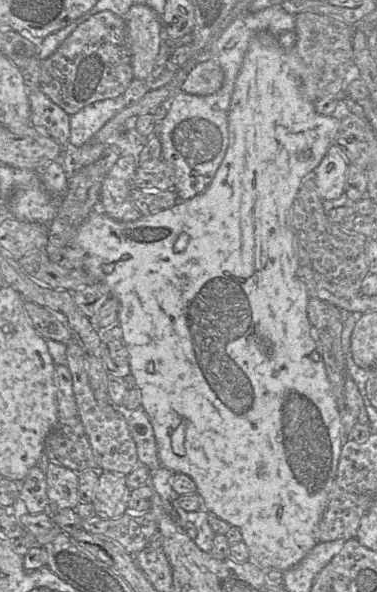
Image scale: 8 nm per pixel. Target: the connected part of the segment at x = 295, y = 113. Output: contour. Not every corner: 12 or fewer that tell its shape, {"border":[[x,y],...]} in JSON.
{"border":[[255,37],[201,194],[74,244],[161,464],[285,571],[346,440],[289,210],[340,120]]}

